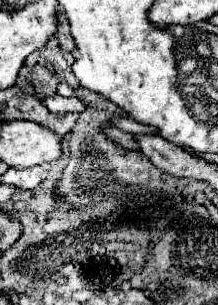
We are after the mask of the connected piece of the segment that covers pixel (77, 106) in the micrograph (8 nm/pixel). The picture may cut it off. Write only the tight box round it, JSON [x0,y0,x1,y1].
[44,97,86,113]

